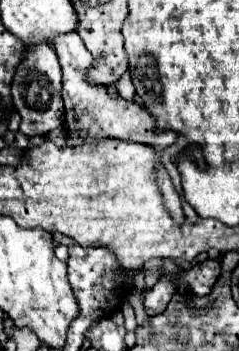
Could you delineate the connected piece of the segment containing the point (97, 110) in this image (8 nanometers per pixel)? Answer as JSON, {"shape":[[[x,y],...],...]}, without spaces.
{"shape":[[[70,31],[66,35],[56,35],[54,37],[54,51],[56,51],[56,55],[60,59],[60,67],[62,67],[62,99],[64,99],[64,107],[66,107],[66,123],[64,125],[66,125],[66,133],[68,133],[68,143],[70,145],[78,145],[78,141],[84,141],[84,139],[100,139],[102,131],[110,133],[110,139],[150,143],[158,153],[156,169],[159,172],[156,174],[156,182],[160,187],[160,191],[164,193],[166,209],[170,211],[170,215],[174,217],[176,223],[184,223],[180,197],[176,195],[176,191],[172,187],[172,180],[161,161],[163,150],[168,145],[172,145],[178,139],[178,135],[174,131],[170,131],[170,129],[168,131],[158,131],[158,127],[156,127],[154,119],[150,117],[150,113],[144,111],[138,103],[124,101],[122,97],[112,99],[106,93],[106,87],[88,85],[84,81],[84,73],[92,65],[92,55],[86,51],[78,31]]]}

